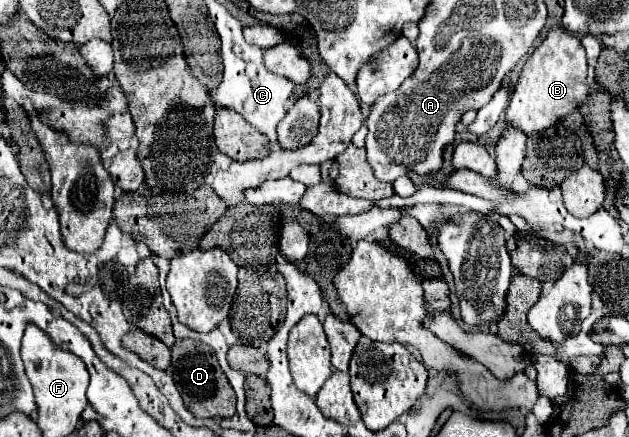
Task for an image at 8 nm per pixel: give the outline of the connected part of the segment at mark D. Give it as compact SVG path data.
M185 338L173 344L173 376L179 384L187 410L197 418L229 418L235 414L235 392L221 372L217 356L211 348L201 348L195 340Z

